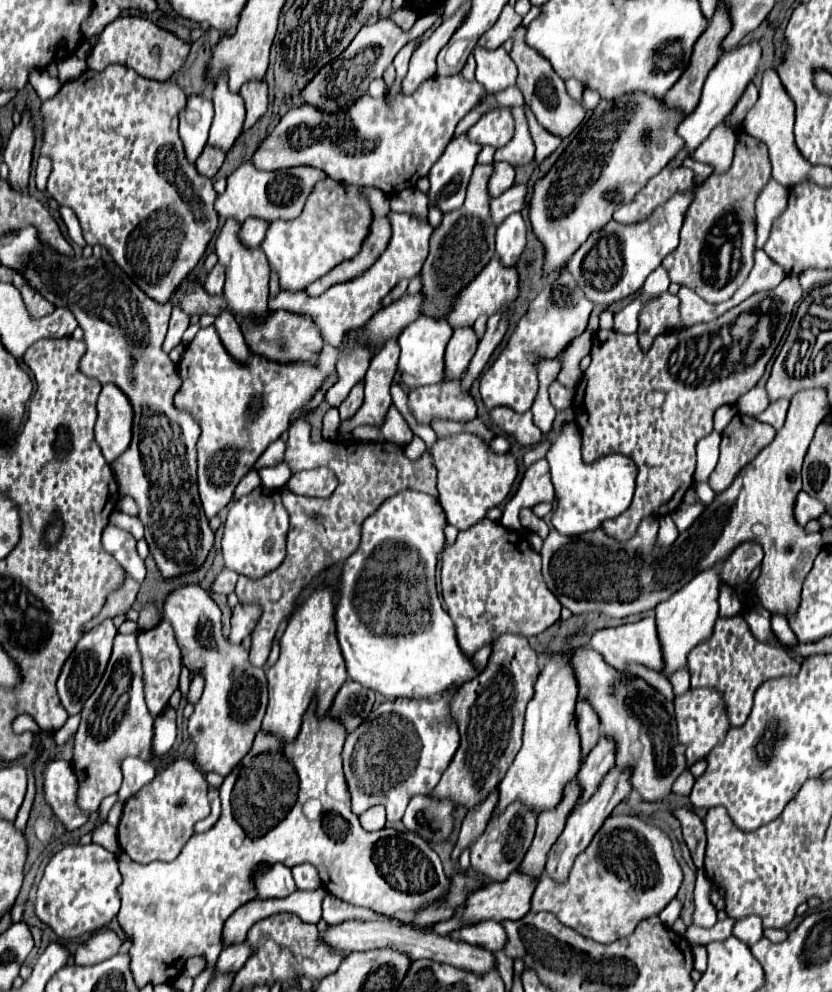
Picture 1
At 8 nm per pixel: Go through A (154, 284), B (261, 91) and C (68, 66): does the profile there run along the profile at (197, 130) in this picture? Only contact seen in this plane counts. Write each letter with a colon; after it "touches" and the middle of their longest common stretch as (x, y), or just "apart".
A: touches (179, 133)
B: apart
C: apart

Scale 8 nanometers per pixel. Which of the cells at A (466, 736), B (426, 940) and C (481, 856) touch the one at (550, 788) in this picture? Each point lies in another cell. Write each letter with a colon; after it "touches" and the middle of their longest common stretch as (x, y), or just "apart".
A: touches (522, 728)
B: apart
C: touches (521, 804)

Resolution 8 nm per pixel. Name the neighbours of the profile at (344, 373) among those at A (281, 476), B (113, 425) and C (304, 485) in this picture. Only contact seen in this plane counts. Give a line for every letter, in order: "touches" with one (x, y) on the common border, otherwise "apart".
A: apart
B: apart
C: apart

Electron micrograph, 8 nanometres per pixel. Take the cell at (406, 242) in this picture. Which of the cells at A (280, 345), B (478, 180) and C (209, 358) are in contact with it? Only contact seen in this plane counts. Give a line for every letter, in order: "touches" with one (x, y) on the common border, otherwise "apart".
A: touches (303, 314)
B: touches (428, 251)
C: touches (332, 345)

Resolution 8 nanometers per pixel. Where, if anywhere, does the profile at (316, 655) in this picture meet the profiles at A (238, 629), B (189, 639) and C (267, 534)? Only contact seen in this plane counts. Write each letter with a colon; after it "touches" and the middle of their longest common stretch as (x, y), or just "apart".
A: apart
B: touches (268, 698)
C: apart

